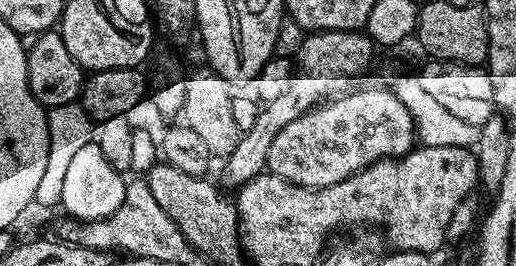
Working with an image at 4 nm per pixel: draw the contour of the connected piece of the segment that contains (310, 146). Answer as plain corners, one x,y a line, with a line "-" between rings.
362,88
359,92
355,90
347,91
345,94
339,95
337,98
331,99
329,102
323,103
317,108
311,108
305,112
300,118
296,118
292,122
288,122
288,126
284,126
284,130
280,130
280,134
276,134
276,139
272,142
272,150
268,150
268,158
266,166
269,175
279,176
293,184
299,184
305,188
323,188
324,186
332,186
336,182
344,182
344,178
348,178
352,174
356,174
360,170
364,170
369,164
375,164
378,160
392,160
396,156
406,156
414,151
416,147
416,135
414,128
414,120
412,114
408,112
404,104
400,102
396,94
389,88

